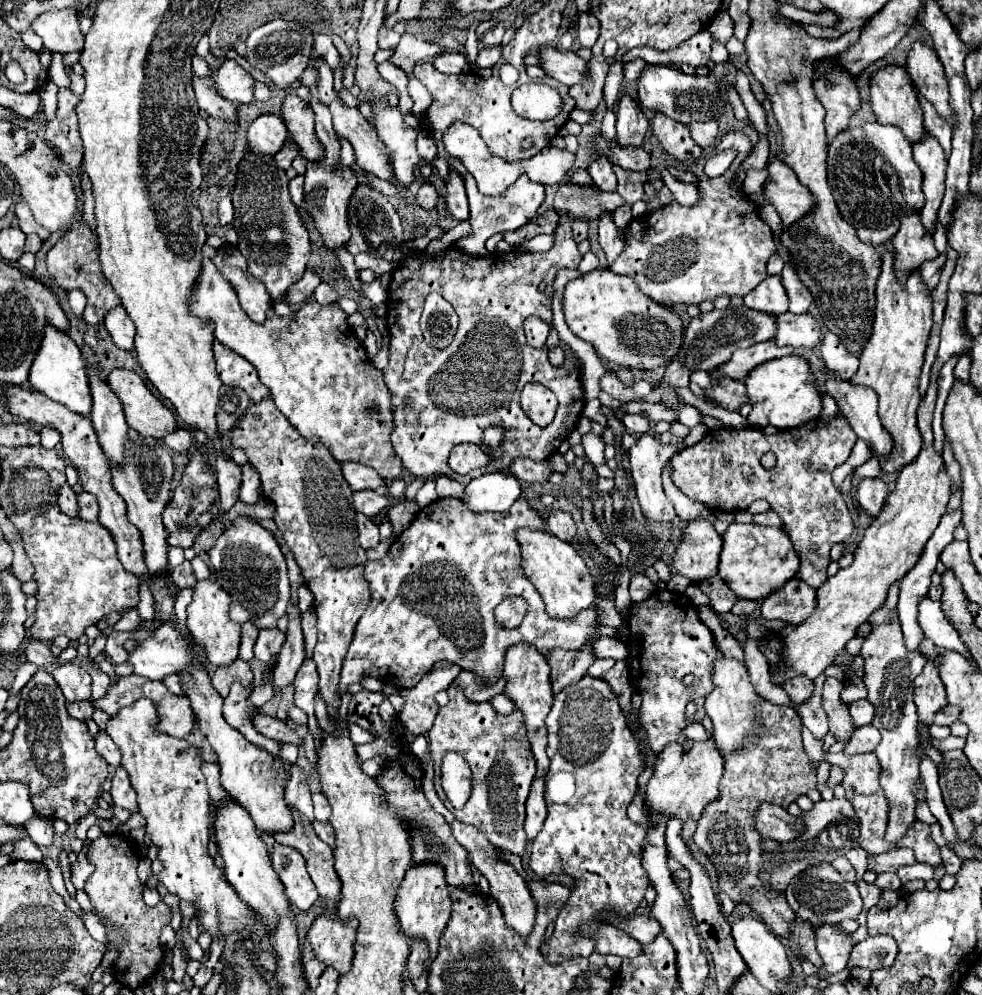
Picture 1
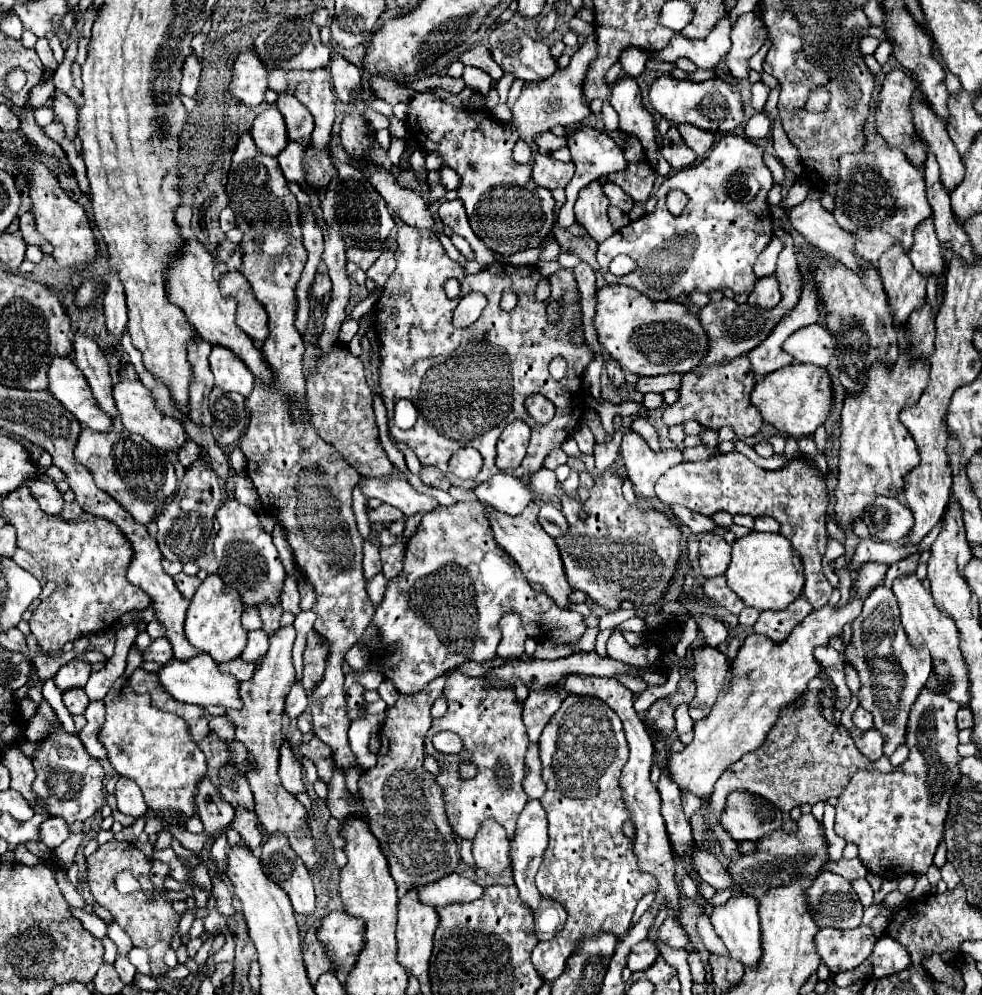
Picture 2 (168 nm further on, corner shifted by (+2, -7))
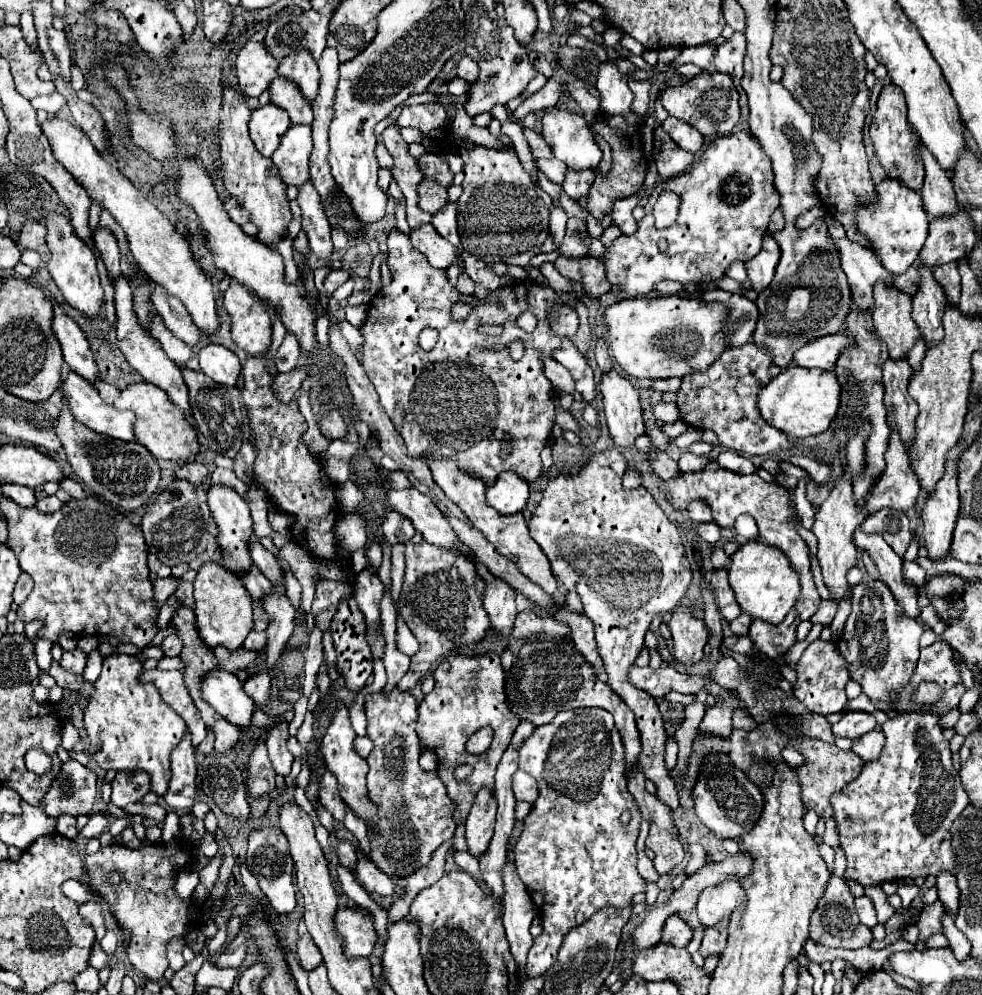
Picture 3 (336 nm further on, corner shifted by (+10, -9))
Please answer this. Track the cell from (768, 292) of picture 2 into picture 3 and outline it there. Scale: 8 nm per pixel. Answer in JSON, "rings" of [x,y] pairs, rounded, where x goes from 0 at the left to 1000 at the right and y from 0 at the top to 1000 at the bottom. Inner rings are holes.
{"rings":[[[779,236],[777,248],[771,254],[771,258],[767,258],[765,262],[759,264],[763,282],[767,284],[769,294],[775,294],[787,282],[791,264],[793,264],[793,246],[787,242],[787,238]]]}

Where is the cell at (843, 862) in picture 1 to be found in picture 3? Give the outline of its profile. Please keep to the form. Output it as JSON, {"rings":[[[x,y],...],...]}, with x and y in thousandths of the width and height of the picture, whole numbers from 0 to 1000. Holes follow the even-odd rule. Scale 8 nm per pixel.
{"rings":[[[871,902],[871,914],[873,914],[873,920],[875,920],[875,926],[883,932],[889,932],[893,930],[893,922],[891,922],[891,912],[887,908],[885,902]]]}

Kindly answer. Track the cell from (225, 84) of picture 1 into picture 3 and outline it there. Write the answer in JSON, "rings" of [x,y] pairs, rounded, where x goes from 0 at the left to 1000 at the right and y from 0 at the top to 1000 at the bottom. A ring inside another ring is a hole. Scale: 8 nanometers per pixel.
{"rings":[[[252,41],[241,55],[239,73],[243,89],[252,97],[264,97],[282,77],[282,61],[270,51],[268,43]]]}

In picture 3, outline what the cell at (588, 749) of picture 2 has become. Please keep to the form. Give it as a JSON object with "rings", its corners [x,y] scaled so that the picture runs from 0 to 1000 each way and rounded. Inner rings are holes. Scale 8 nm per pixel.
{"rings":[[[604,711],[571,715],[559,729],[551,729],[543,735],[529,753],[529,759],[529,773],[537,775],[549,787],[549,801],[537,819],[533,837],[522,853],[526,877],[553,926],[553,938],[539,954],[535,970],[535,982],[545,984],[555,980],[563,966],[567,966],[571,946],[584,932],[596,928],[614,912],[641,912],[647,897],[657,897],[659,887],[649,877],[647,845],[653,829],[653,817],[645,799],[638,795],[636,753],[624,721],[616,713]],[[634,817],[641,817],[643,821],[638,829],[632,827]]]}

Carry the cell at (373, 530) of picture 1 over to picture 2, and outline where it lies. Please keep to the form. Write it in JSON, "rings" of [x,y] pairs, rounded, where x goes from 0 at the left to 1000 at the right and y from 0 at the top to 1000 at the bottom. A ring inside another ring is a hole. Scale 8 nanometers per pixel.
{"rings":[[[372,544],[370,548],[370,572],[372,572],[372,584],[378,584],[384,576],[388,576],[388,562],[386,562],[386,550]]]}

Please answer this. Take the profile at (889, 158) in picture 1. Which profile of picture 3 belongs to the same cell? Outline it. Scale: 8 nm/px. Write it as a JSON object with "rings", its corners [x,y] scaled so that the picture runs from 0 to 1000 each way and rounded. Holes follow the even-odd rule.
{"rings":[[[901,178],[891,186],[891,202],[889,204],[877,204],[871,208],[871,230],[885,242],[887,252],[893,256],[897,266],[905,270],[909,276],[922,274],[930,262],[934,260],[946,230],[944,214],[938,206],[938,196],[934,192],[924,190],[918,182]]]}

